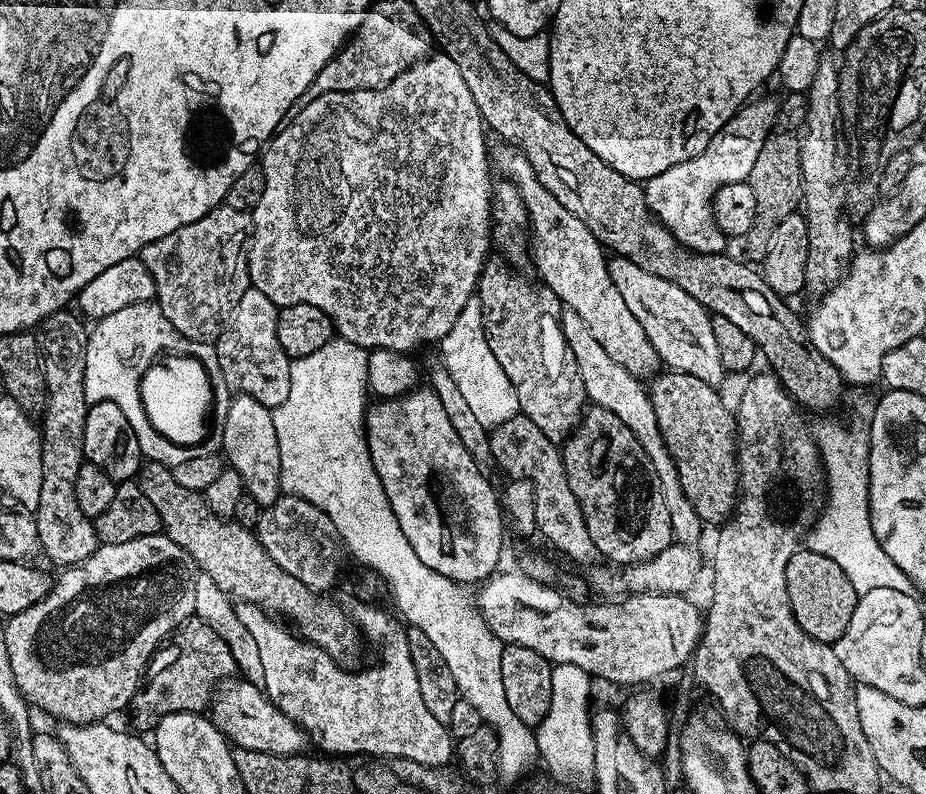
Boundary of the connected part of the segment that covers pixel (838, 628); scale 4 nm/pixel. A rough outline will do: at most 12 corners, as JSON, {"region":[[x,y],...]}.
{"region":[[797,547],[786,562],[790,610],[835,645],[858,594],[842,566]]}

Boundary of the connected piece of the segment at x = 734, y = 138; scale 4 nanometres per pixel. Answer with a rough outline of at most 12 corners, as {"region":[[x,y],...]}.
{"region":[[779,101],[741,107],[701,154],[643,183],[647,208],[688,251],[719,253],[712,214],[747,181]]}

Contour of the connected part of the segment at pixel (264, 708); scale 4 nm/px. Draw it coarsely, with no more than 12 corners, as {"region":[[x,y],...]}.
{"region":[[225,679],[210,719],[229,745],[288,754],[300,725],[263,687]]}

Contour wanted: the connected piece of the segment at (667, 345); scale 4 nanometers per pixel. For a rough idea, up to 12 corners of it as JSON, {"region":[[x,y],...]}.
{"region":[[613,255],[609,274],[661,363],[719,387],[711,313]]}

